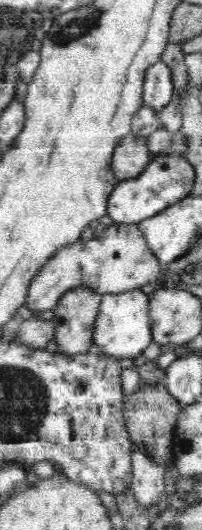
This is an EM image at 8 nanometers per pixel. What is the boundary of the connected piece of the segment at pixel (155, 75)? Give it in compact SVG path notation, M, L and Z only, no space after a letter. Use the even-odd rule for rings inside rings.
M160 60L147 71L143 87L144 106L159 111L173 103L174 88L172 70Z

